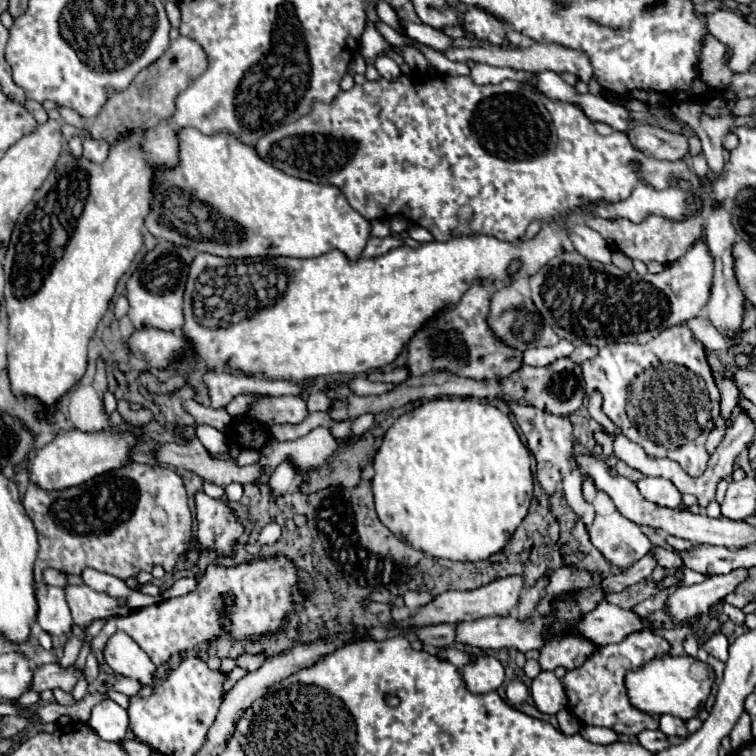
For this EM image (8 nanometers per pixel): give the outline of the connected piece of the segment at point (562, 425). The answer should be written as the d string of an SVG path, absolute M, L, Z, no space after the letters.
M506 400L510 412L516 416L518 426L522 428L524 436L526 436L526 444L530 448L530 452L534 454L536 462L538 462L538 470L536 470L536 478L542 486L542 490L546 494L554 494L558 484L562 482L562 470L566 466L570 466L574 460L574 444L576 444L576 436L574 436L574 426L570 422L570 418L564 416L554 416L546 410L538 410L534 406L522 406L516 400Z

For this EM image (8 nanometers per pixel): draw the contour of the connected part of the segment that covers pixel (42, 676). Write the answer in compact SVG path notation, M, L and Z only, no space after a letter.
M46 664L34 670L34 684L32 690L34 692L44 692L44 690L54 690L60 688L64 692L72 692L72 688L76 686L76 682L82 678L82 670L70 666L70 668L62 668L60 664Z

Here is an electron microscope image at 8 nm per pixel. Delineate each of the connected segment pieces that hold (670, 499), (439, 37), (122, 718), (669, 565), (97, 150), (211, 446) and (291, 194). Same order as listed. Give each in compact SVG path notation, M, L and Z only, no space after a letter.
M646 476L646 478L638 480L636 486L638 486L640 494L646 500L650 500L650 502L654 502L658 506L672 508L672 510L680 508L680 492L678 492L678 488L670 480Z
M402 20L402 26L406 28L406 34L408 34L410 38L416 38L418 42L428 44L428 46L432 46L434 50L446 52L448 48L454 48L454 46L452 46L452 38L446 36L442 30L436 30L436 28L426 26L426 24L404 22L404 20Z
M104 700L92 708L88 726L104 740L120 742L128 732L128 712L114 700Z
M652 548L652 550L654 550L654 556L656 556L656 562L662 568L666 568L668 572L682 568L682 560L680 560L676 550L672 550L672 548Z
M94 138L84 140L84 158L92 162L102 162L108 156L108 150L110 146L104 140L94 140Z
M198 426L196 428L198 440L204 444L204 448L212 454L222 454L228 452L228 446L224 444L224 434L212 426Z
M196 128L180 130L180 164L172 170L156 172L156 198L146 218L146 228L156 238L224 258L314 258L330 250L340 250L350 262L360 258L372 230L370 222L348 204L340 188L288 176L260 160L252 146L240 144L234 136L204 136Z

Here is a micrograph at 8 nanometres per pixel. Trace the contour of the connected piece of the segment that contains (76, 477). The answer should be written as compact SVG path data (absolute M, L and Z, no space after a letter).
M120 428L102 430L96 434L88 434L80 430L60 432L50 444L46 444L34 456L30 466L30 482L42 490L64 490L72 486L80 486L82 482L88 482L98 474L124 466L128 452L134 444L136 444L136 438L122 432Z

